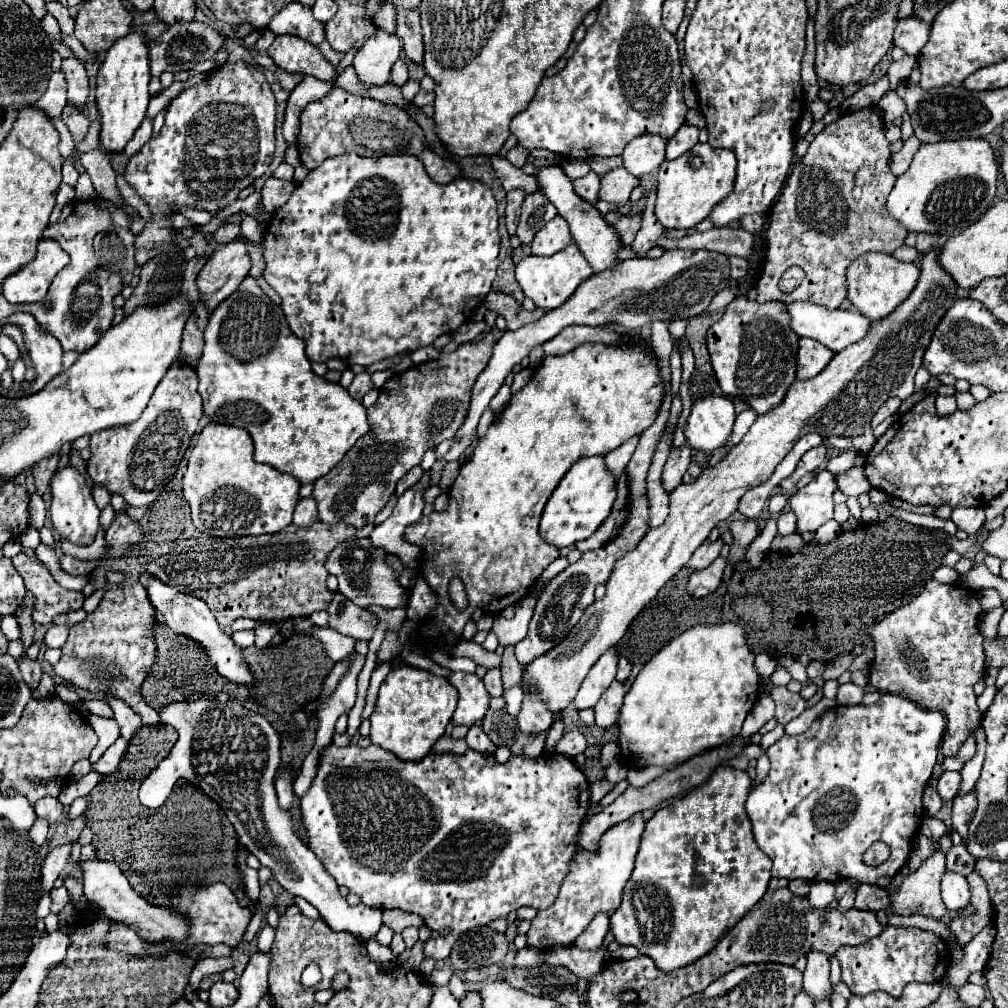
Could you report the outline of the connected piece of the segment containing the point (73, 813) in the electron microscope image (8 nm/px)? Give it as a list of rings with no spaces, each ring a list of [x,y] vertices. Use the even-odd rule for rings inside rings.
[[[89,796],[80,797],[74,800],[74,802],[71,804],[69,808],[67,818],[69,818],[70,820],[74,820],[75,818],[84,814],[88,805],[88,801]]]

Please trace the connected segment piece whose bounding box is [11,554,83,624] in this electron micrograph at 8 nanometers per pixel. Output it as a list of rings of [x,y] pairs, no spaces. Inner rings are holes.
[[[17,554],[11,560],[15,570],[25,580],[27,590],[35,596],[33,618],[45,618],[45,622],[49,624],[51,618],[79,610],[83,606],[83,594],[61,588],[43,564],[31,562],[25,554]]]

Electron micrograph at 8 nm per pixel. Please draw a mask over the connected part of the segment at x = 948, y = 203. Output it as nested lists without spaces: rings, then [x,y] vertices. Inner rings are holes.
[[[983,138],[943,140],[921,144],[905,174],[901,174],[887,198],[887,212],[909,232],[955,236],[977,222],[993,204],[999,164],[993,148]]]

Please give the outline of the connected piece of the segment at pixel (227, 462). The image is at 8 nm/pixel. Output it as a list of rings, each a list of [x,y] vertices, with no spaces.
[[[209,422],[197,436],[183,476],[183,496],[191,508],[195,528],[221,538],[283,530],[291,524],[299,486],[295,476],[253,460],[253,442],[243,428],[217,422]]]

